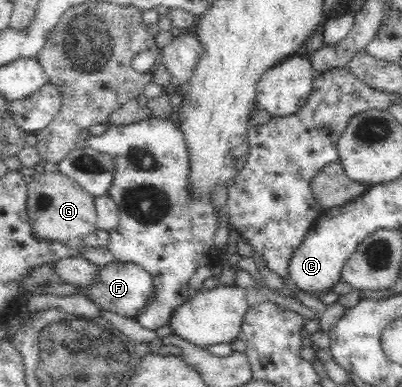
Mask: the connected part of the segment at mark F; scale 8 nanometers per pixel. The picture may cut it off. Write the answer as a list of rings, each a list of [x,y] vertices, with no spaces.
[[[129,261],[111,262],[105,266],[99,266],[99,278],[91,286],[77,286],[79,294],[89,298],[99,310],[109,310],[135,320],[139,311],[149,302],[153,296],[153,281],[151,275],[139,265]]]

